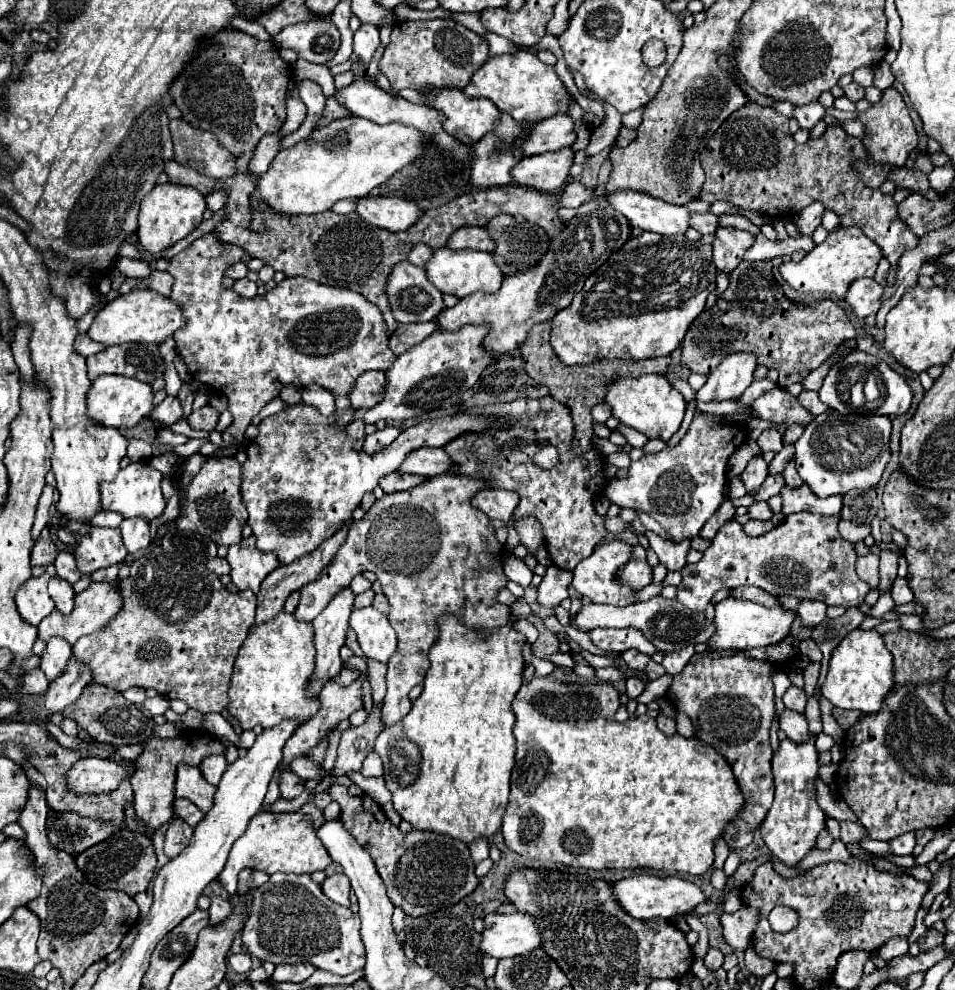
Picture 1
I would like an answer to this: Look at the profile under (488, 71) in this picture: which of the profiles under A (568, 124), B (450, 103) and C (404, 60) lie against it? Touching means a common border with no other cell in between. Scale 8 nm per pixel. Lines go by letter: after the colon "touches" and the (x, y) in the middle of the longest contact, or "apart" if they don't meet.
A: touches (553, 114)
B: touches (484, 98)
C: touches (474, 72)

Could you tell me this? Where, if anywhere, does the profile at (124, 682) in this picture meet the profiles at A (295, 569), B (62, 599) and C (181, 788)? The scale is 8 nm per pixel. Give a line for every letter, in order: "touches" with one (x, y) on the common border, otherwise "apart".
A: touches (256, 608)
B: apart
C: apart

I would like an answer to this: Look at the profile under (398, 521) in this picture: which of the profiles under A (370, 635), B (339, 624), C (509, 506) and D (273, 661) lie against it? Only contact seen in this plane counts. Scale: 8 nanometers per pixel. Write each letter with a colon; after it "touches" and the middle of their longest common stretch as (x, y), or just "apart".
A: touches (396, 636)
B: touches (327, 603)
C: touches (479, 508)
D: touches (300, 619)

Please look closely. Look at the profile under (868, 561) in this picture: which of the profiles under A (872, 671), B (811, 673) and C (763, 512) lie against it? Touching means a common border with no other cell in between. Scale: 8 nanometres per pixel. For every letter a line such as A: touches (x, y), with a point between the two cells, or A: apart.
A: apart
B: apart
C: apart

